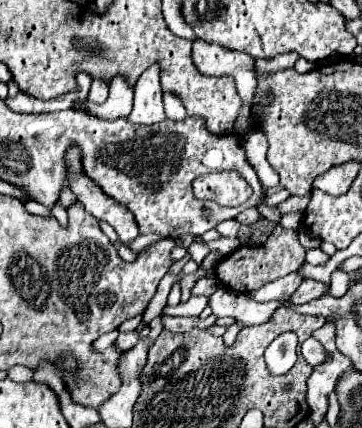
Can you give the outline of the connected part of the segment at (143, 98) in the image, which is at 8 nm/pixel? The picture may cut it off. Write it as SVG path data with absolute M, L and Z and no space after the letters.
M150 65L136 81L134 111L130 113L132 123L152 125L164 121L164 103L160 89L160 65Z

